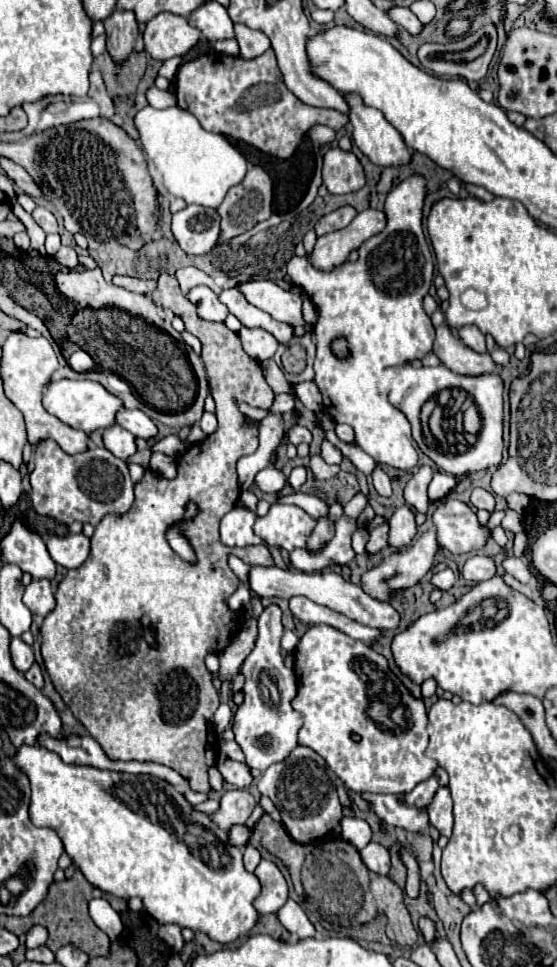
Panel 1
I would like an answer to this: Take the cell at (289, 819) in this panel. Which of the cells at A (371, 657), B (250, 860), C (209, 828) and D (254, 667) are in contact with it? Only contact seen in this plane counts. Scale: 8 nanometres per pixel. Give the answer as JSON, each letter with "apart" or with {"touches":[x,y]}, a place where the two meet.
{"A":{"touches":[322,758]},"B":"apart","C":"apart","D":{"touches":[281,762]}}

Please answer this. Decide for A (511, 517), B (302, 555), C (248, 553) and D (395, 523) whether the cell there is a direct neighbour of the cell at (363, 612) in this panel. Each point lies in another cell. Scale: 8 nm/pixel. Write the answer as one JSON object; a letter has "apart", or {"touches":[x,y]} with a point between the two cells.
{"A":"apart","B":{"touches":[310,572]},"C":{"touches":[263,565]},"D":"apart"}

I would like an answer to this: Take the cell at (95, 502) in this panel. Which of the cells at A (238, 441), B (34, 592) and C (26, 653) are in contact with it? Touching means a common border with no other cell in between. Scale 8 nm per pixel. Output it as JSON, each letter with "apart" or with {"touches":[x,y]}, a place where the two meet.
{"A":{"touches":[122,513]},"B":"apart","C":"apart"}

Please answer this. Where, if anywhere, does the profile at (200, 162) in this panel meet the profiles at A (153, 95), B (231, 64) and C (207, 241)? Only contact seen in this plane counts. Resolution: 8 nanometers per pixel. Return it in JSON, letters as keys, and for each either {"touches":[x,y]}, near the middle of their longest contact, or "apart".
{"A":{"touches":[161,108]},"B":{"touches":[202,126]},"C":{"touches":[202,205]}}

